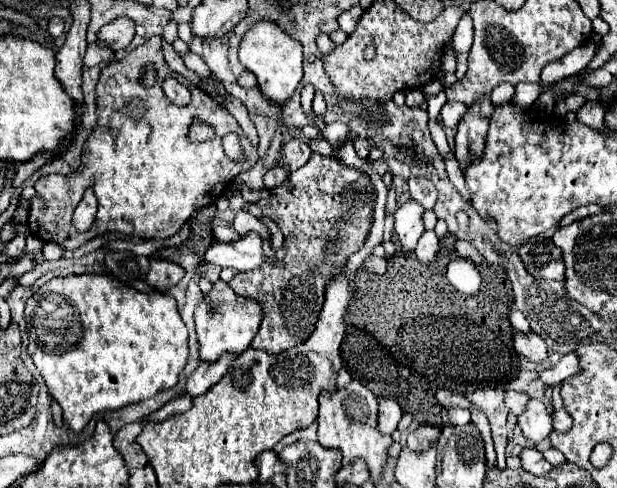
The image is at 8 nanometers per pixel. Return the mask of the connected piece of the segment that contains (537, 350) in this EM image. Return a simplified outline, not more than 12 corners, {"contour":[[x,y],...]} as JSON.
{"contour":[[515,332],[519,354],[541,364],[547,358],[545,340],[535,332]]}

